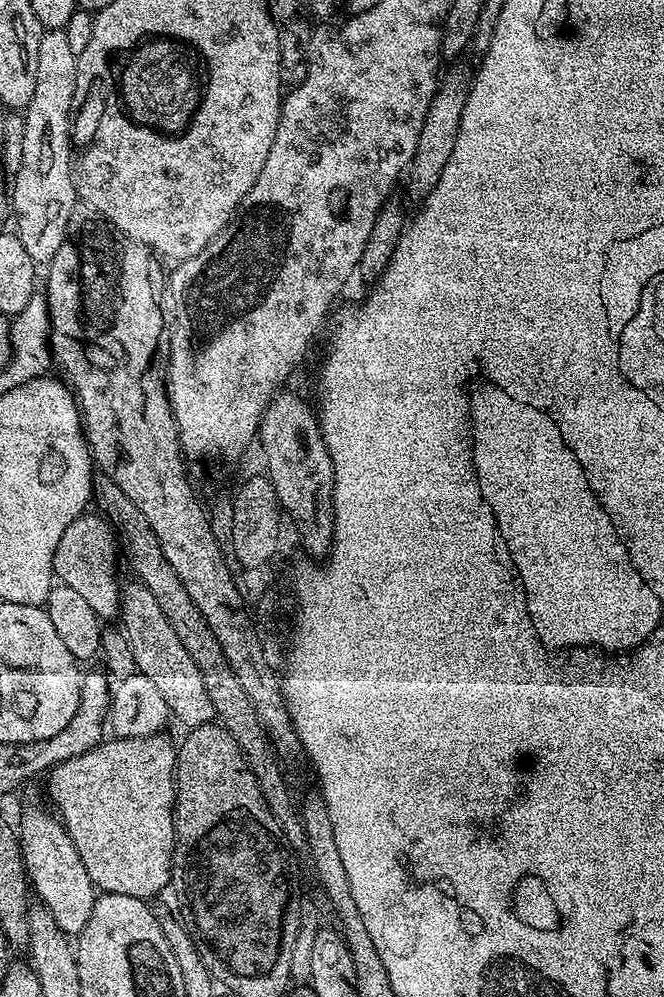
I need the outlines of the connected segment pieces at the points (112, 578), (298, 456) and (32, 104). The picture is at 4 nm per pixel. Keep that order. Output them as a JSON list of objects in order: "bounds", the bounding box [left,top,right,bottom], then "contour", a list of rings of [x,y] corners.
[{"bounds":[53,510,121,620],"contour":[[[88,510],[67,526],[54,554],[53,575],[63,584],[73,587],[89,603],[101,620],[119,615],[121,585],[116,582],[116,560],[120,558],[115,529],[99,513]]]},{"bounds":[258,390,329,520],"contour":[[[284,390],[269,404],[260,419],[258,445],[268,459],[266,475],[278,494],[278,505],[292,520],[298,517],[298,470],[300,464],[329,464],[324,438],[320,433],[317,415],[308,409],[300,396]]]},{"bounds":[10,28,78,266],"contour":[[[50,28],[41,31],[38,42],[38,70],[34,82],[34,96],[30,98],[22,115],[26,122],[26,134],[22,137],[22,166],[18,166],[18,174],[11,181],[10,212],[16,216],[14,235],[26,246],[26,254],[37,266],[47,266],[58,254],[58,246],[66,238],[66,230],[70,222],[70,214],[78,203],[78,184],[74,179],[74,152],[72,156],[72,140],[74,144],[74,105],[78,100],[76,91],[76,55],[70,50],[69,42],[62,28]]]}]

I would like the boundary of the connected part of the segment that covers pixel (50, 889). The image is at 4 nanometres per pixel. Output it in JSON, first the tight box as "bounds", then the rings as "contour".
{"bounds":[18,804,98,938],"contour":[[[32,804],[21,814],[20,824],[18,820],[25,874],[31,891],[40,895],[39,903],[48,908],[64,933],[76,938],[86,922],[90,922],[90,910],[94,910],[98,889],[90,874],[86,874],[82,858],[78,858],[78,846],[74,846],[70,834],[64,828],[63,820],[55,811],[45,808]]]}

